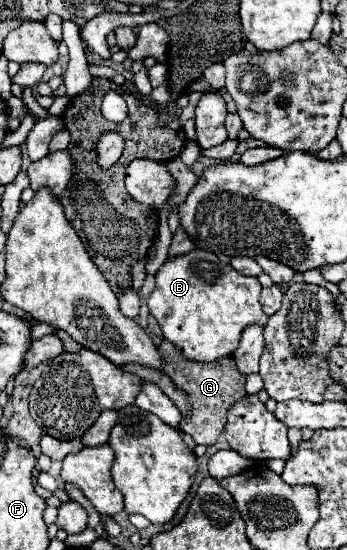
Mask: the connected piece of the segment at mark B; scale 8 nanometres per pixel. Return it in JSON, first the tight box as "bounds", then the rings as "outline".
{"bounds":[148,248,268,362],"outline":[[[198,248],[166,260],[156,272],[156,288],[148,298],[150,314],[158,320],[164,338],[194,362],[214,362],[232,354],[246,326],[264,326],[268,320],[258,302],[262,292],[258,278],[242,276],[232,266],[216,262],[212,252]]]}

